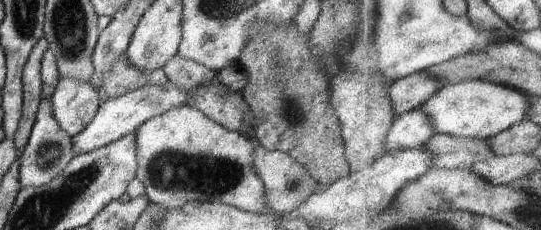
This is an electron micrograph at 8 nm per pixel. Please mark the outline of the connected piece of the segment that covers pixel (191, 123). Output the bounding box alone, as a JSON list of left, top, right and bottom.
[134,104,271,213]

